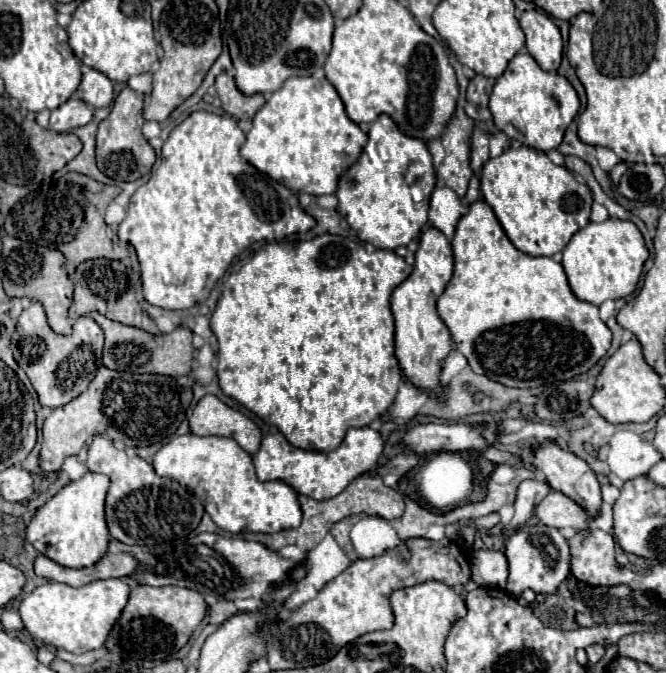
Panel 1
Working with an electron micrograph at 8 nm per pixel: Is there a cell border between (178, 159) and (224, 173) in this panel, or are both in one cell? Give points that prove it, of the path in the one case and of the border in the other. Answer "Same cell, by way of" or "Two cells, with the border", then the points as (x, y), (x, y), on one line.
Same cell, by way of (180, 171), (221, 176)

